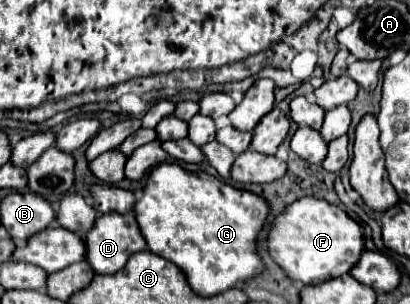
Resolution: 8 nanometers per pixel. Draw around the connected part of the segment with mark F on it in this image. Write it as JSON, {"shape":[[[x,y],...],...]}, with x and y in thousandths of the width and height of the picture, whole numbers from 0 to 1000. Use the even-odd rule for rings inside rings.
{"shape":[[[749,645],[705,671],[700,691],[671,717],[656,763],[656,829],[710,921],[744,941],[788,934],[793,921],[812,921],[861,888],[871,842],[890,829],[885,743],[827,678]]]}

